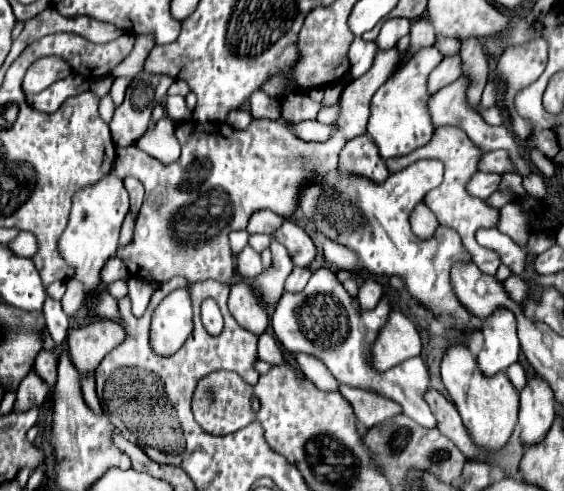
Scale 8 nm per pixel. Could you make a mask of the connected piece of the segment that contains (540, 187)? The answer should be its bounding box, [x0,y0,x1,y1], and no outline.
[524,174,548,200]

